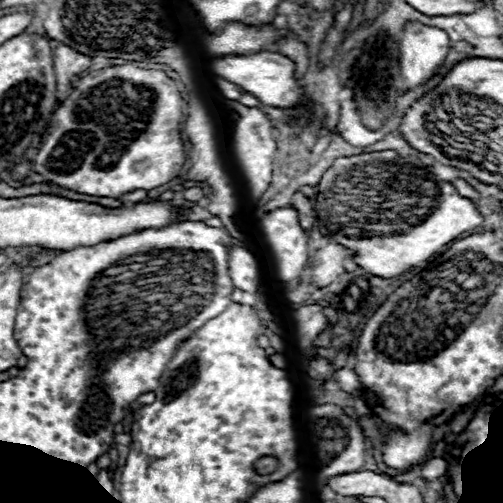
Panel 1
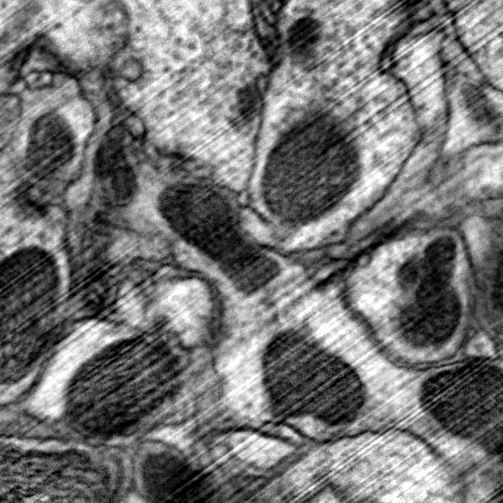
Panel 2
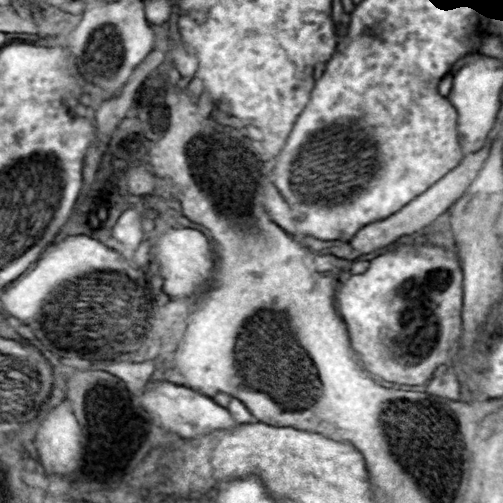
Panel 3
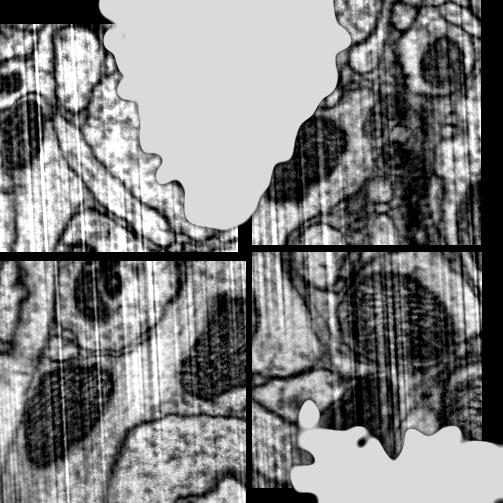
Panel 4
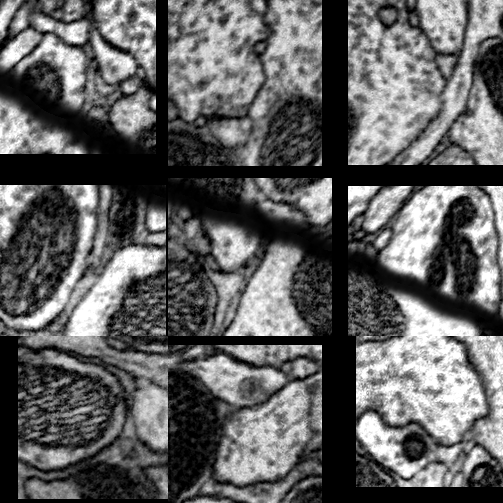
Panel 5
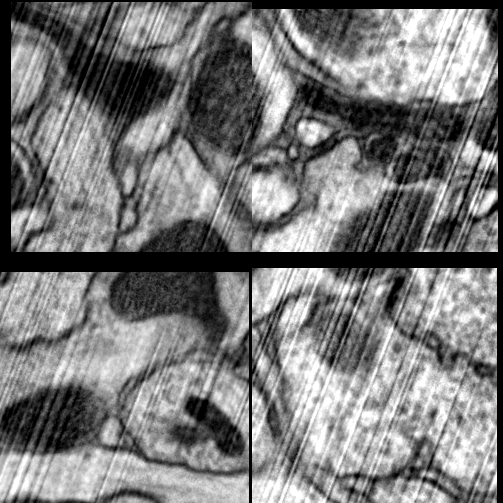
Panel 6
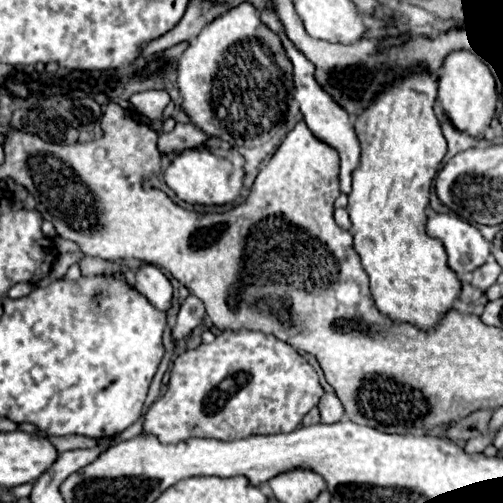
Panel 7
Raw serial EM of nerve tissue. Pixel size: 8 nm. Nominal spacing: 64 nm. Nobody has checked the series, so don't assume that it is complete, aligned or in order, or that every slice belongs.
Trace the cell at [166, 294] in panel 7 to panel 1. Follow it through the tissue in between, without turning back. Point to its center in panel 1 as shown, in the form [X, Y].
[244, 265]

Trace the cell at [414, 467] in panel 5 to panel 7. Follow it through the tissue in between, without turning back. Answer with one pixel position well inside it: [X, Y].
[466, 249]

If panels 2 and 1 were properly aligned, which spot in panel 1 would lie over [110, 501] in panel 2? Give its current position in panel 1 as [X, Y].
[439, 98]

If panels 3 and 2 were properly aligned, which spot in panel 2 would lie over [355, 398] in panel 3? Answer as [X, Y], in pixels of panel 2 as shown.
[398, 388]

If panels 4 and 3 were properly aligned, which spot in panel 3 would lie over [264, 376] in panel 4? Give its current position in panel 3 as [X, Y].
[219, 398]

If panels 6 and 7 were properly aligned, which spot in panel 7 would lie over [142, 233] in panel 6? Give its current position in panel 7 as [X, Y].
[328, 228]

